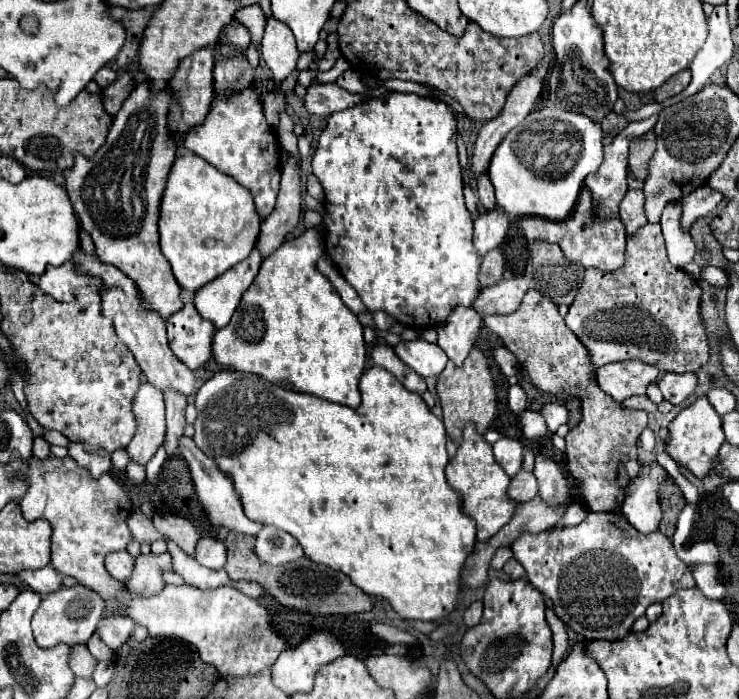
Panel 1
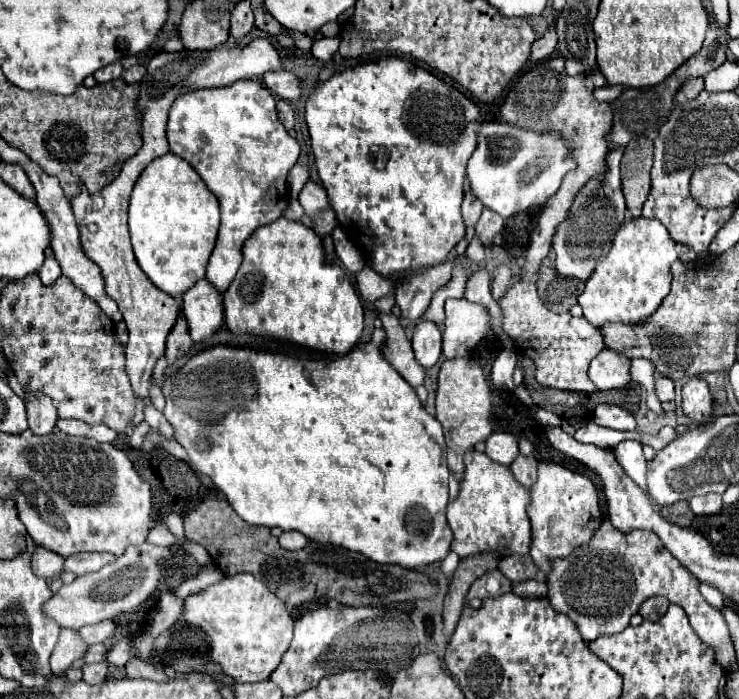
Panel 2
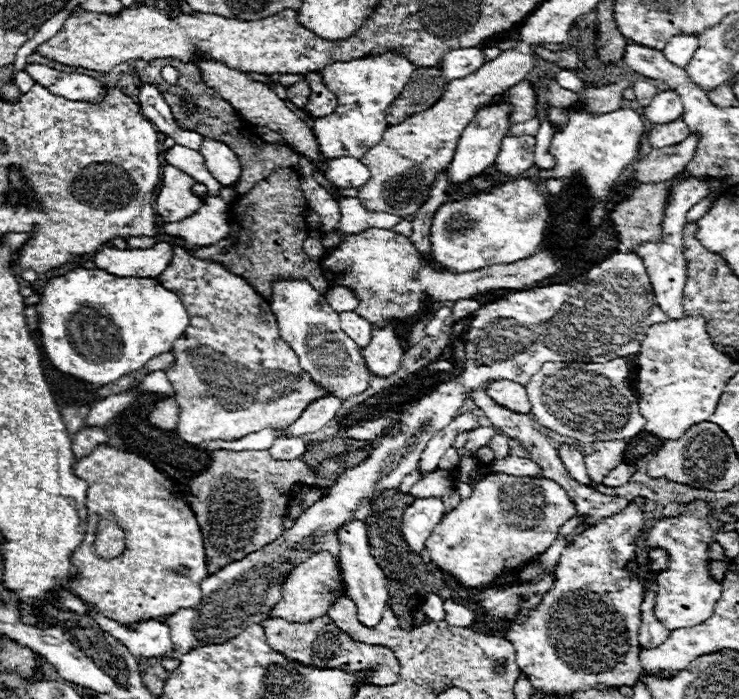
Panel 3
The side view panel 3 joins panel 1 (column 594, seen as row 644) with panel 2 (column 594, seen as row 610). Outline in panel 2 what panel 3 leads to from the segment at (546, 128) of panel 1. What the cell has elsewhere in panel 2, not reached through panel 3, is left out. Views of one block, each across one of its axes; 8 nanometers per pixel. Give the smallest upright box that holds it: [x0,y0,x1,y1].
[594,86,622,102]

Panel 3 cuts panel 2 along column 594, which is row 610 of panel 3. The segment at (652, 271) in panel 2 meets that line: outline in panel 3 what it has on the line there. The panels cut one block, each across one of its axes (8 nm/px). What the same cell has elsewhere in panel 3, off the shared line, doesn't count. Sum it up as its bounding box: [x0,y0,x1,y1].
[270,550,346,622]

